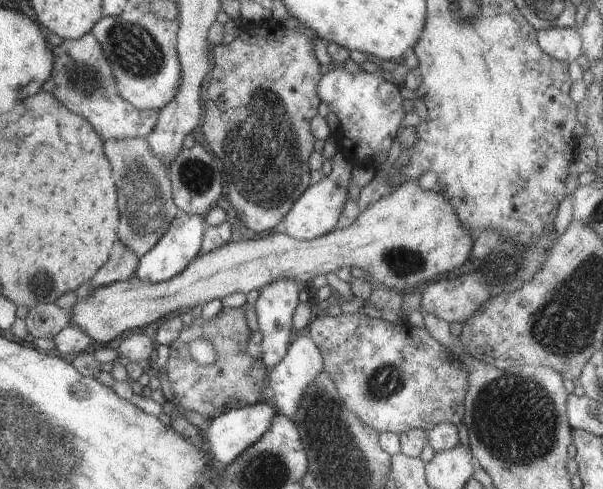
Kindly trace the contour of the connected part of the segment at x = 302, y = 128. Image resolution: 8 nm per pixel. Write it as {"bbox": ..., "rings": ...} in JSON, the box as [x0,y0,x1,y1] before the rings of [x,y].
{"bbox":[202,18,322,235],"rings":[[[270,18],[268,21],[251,23],[240,22],[239,36],[229,45],[216,45],[211,48],[212,56],[212,75],[207,87],[207,91],[203,93],[204,118],[202,130],[205,134],[206,142],[209,143],[209,149],[219,157],[220,161],[225,165],[225,177],[227,177],[227,195],[226,202],[234,207],[243,223],[248,229],[256,231],[257,235],[266,235],[269,232],[277,231],[281,228],[283,219],[291,207],[295,205],[295,201],[303,195],[303,192],[311,184],[311,170],[309,170],[309,156],[314,152],[313,144],[316,137],[311,133],[310,121],[312,117],[318,114],[317,107],[321,103],[317,86],[322,78],[319,70],[320,64],[313,52],[313,42],[311,37],[315,38],[313,31],[307,25],[300,25],[303,29],[289,29],[280,25],[280,23]]]}

